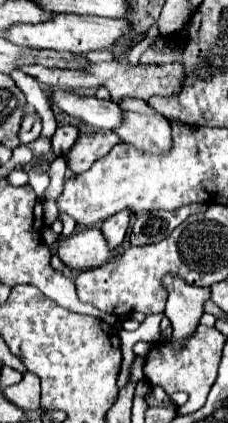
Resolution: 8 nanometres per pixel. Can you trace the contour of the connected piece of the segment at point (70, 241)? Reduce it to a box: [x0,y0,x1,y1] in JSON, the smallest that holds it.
[57,227,121,269]

